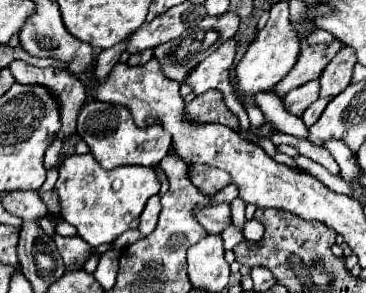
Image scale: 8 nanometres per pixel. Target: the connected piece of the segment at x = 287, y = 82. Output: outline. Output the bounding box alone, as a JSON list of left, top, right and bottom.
[270,41,342,97]

